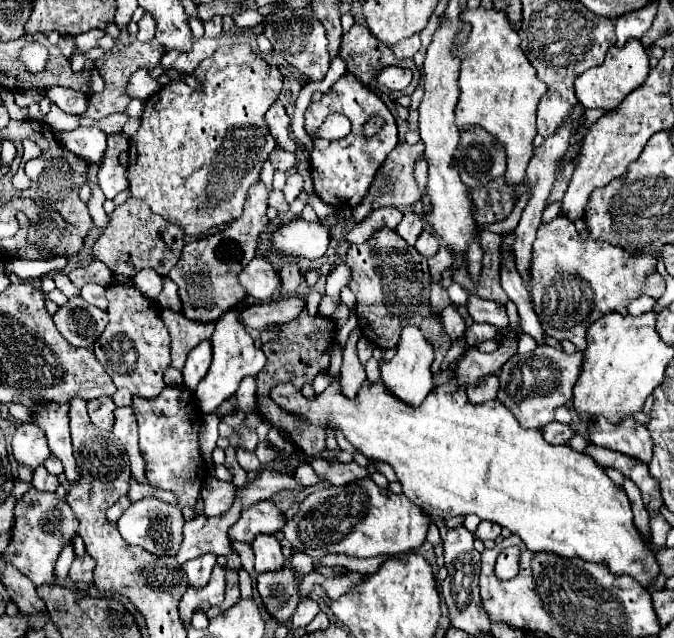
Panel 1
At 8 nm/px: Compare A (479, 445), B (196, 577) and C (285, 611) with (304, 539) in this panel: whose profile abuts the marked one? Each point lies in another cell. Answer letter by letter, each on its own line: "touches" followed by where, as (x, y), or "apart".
A: touches (415, 505)
B: apart
C: touches (306, 554)

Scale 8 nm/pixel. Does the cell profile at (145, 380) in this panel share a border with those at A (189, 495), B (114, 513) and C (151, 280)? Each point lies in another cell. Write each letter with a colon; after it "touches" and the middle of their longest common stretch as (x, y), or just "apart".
A: touches (149, 397)
B: apart
C: touches (143, 293)

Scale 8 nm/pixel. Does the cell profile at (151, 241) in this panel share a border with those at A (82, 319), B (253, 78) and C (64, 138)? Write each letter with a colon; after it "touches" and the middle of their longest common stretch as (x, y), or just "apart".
A: apart
B: touches (159, 214)
C: apart

